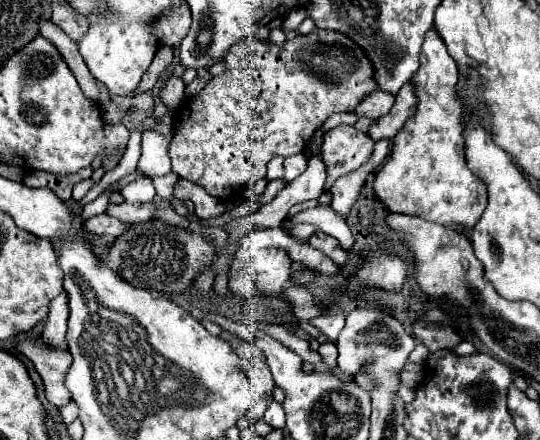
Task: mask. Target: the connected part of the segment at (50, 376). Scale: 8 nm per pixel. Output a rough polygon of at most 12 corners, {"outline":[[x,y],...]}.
{"outline":[[38,337],[20,341],[18,349],[42,377],[46,399],[64,407],[70,391],[64,375],[68,351],[50,351]]}

